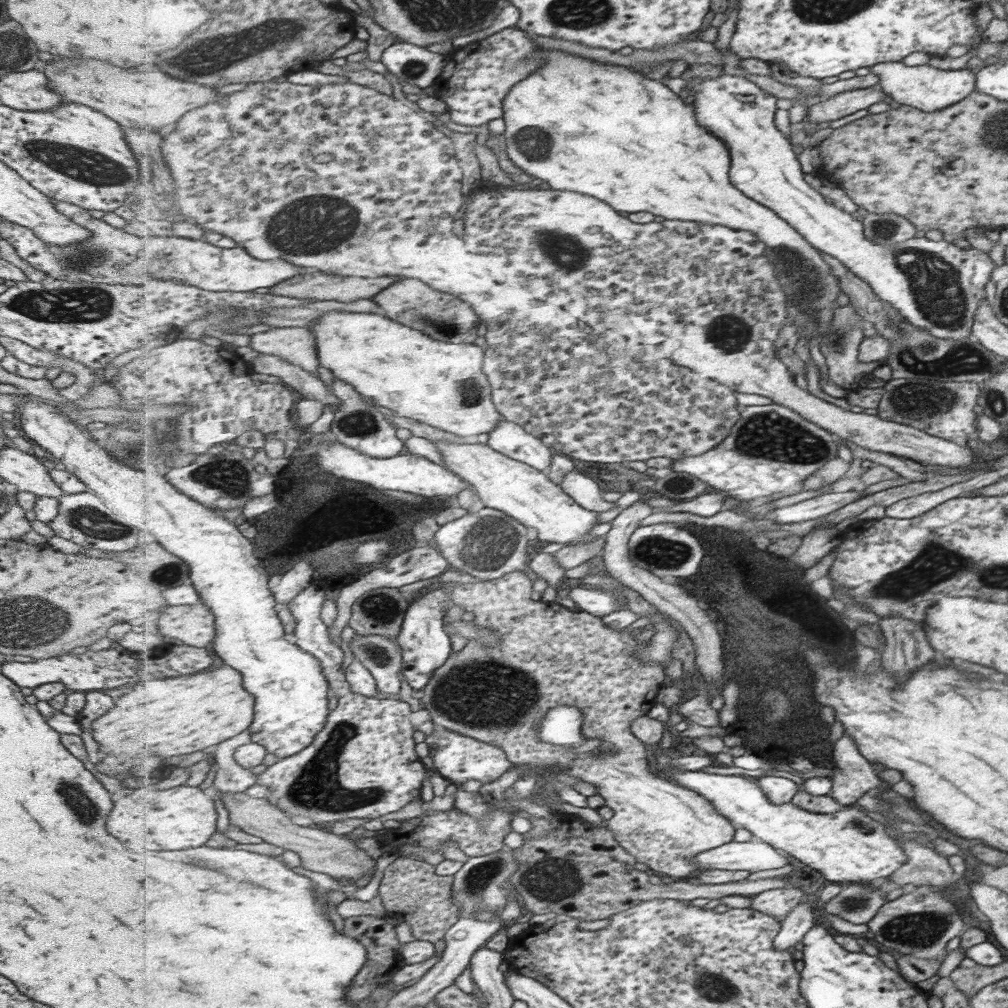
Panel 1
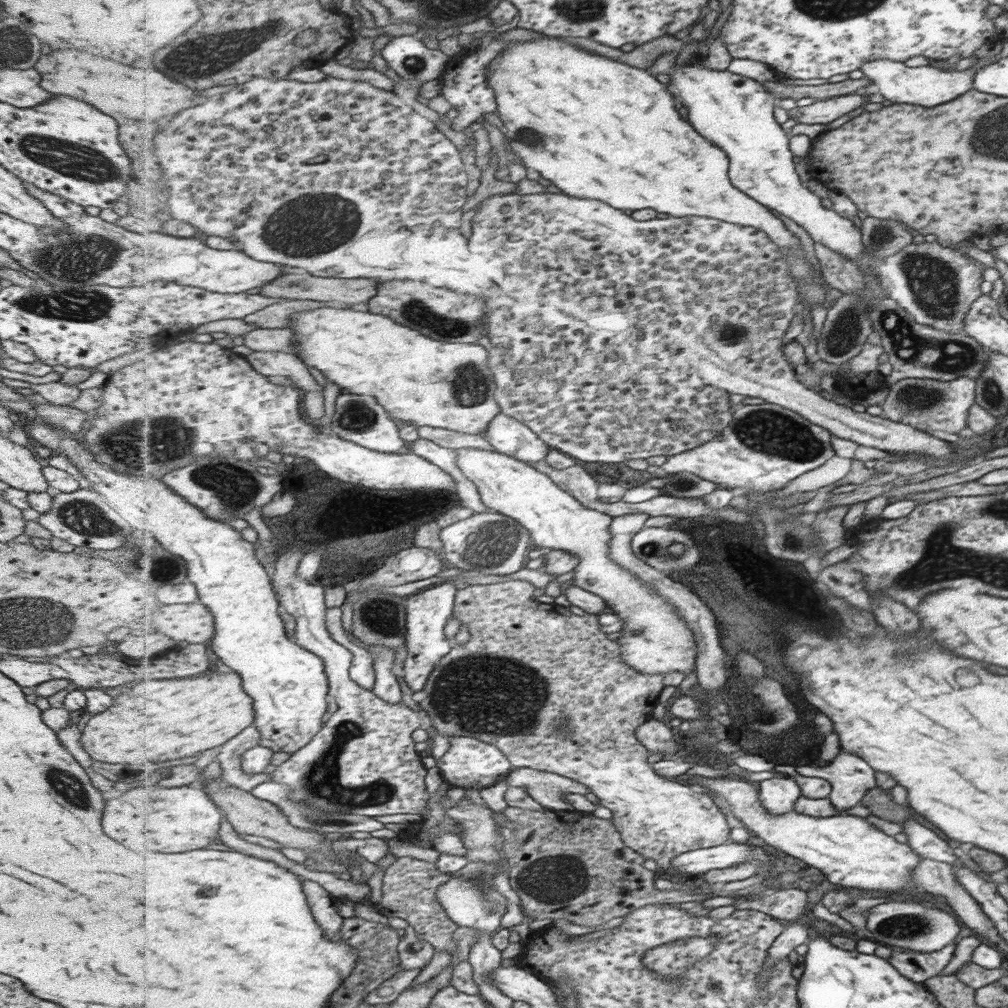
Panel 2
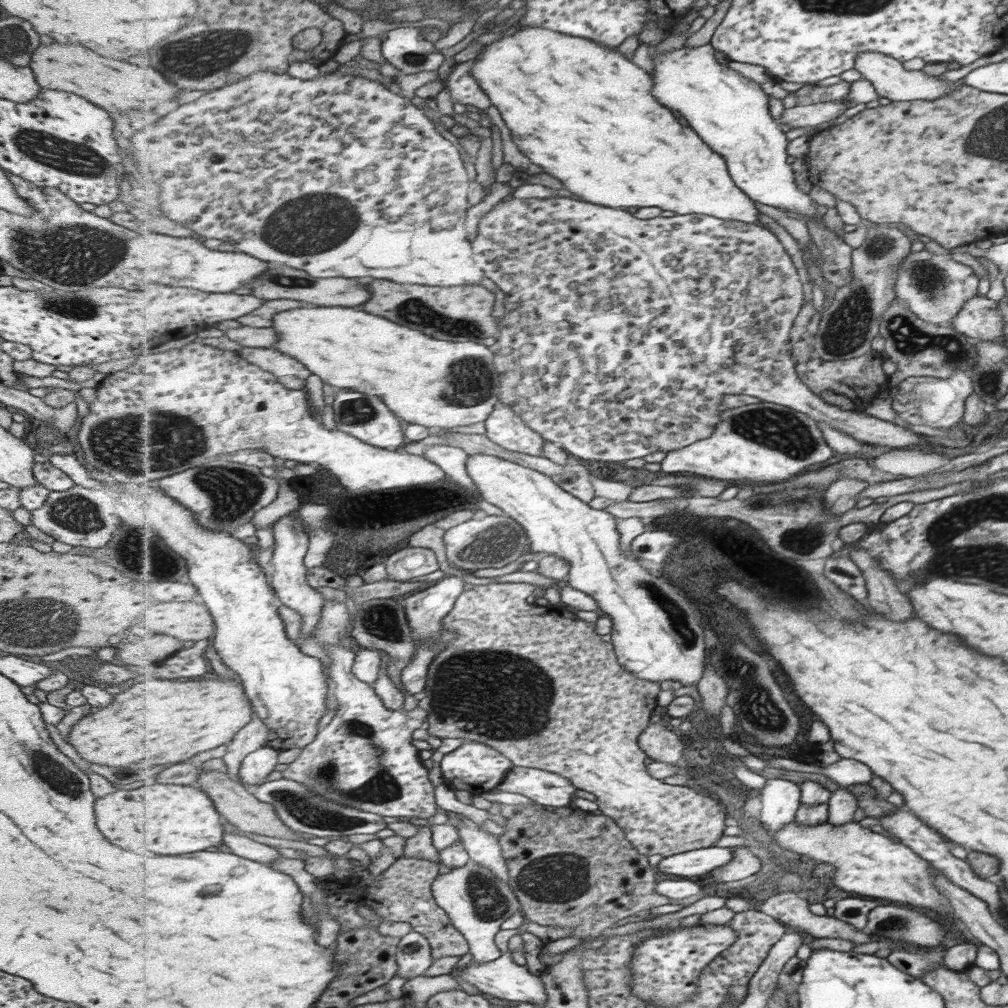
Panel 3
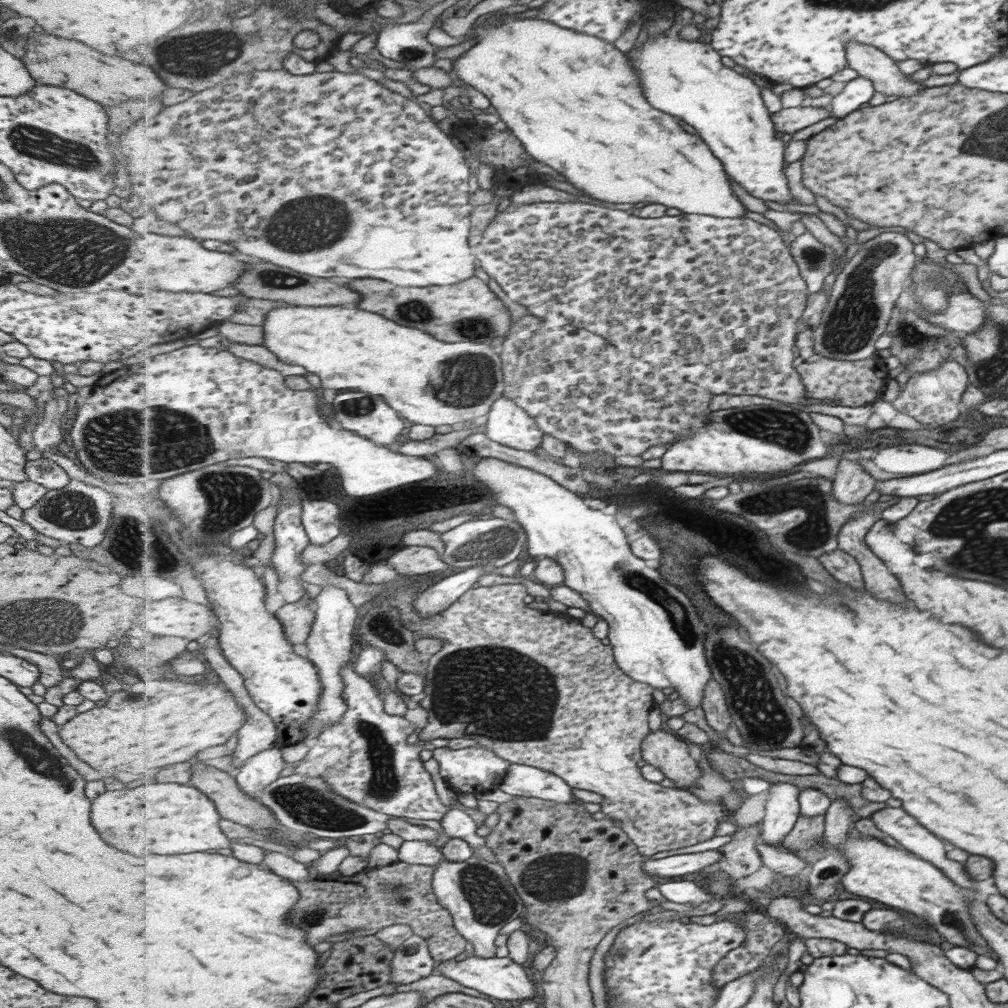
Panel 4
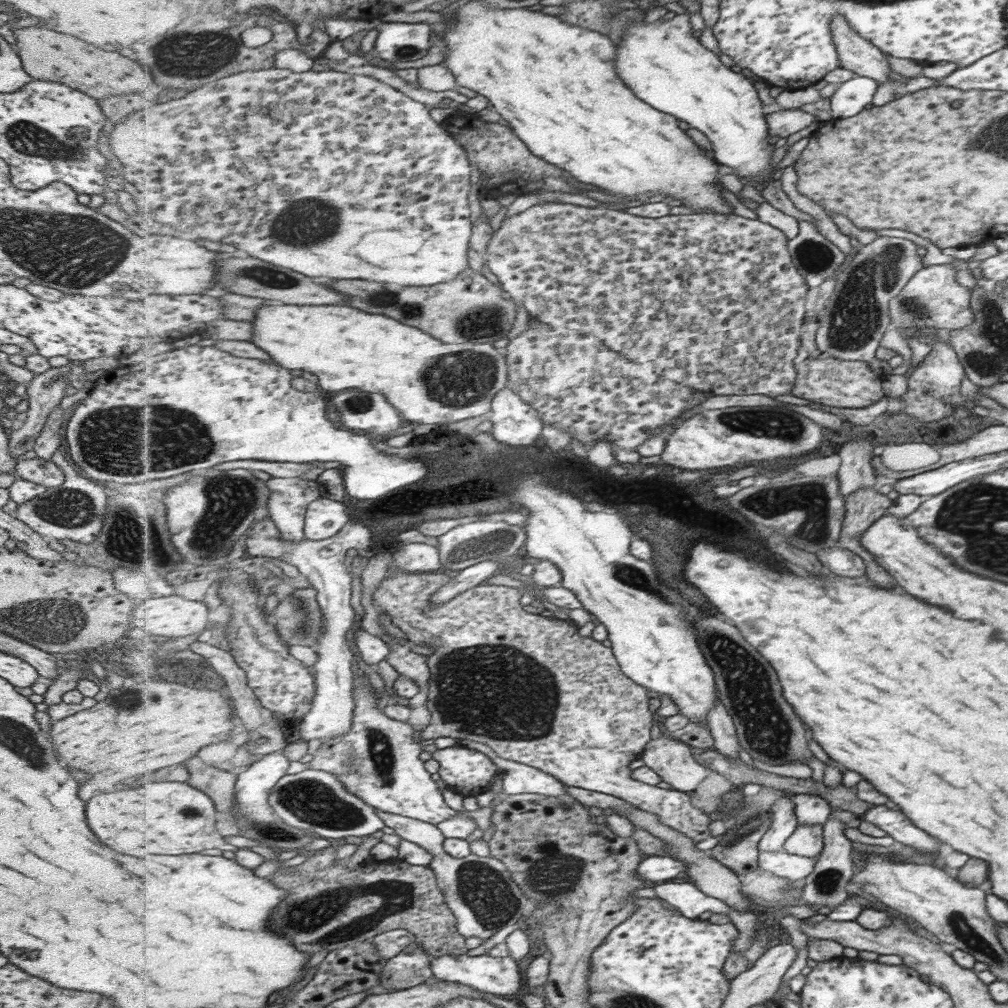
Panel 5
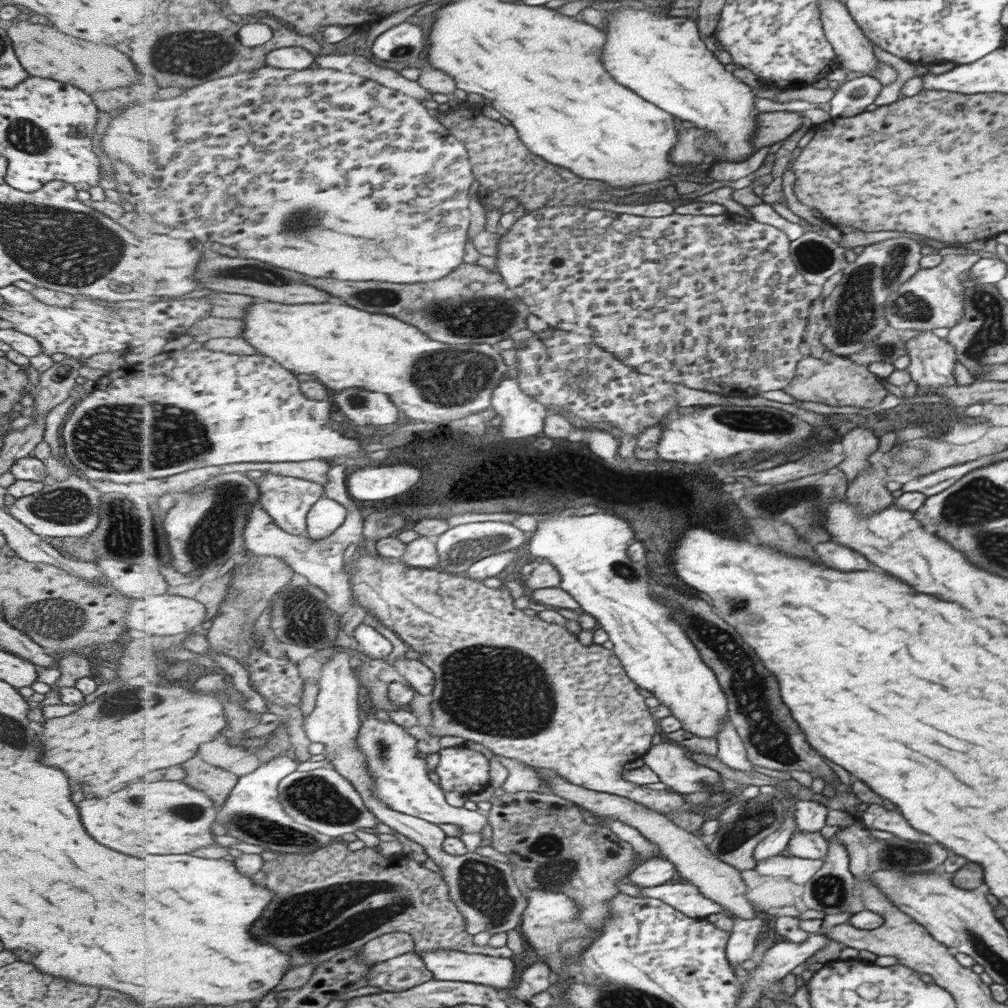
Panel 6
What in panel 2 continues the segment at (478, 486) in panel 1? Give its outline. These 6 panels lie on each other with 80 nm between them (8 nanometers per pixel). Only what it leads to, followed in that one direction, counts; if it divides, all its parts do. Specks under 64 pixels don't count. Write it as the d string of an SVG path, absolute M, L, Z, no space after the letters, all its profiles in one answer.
M458 448L458 465L462 468L468 479L471 479L475 485L478 486L485 506L487 506L493 512L499 512L505 514L505 516L518 521L529 533L531 534L532 540L537 548L548 548L552 550L563 550L571 555L575 555L580 558L577 569L574 571L574 585L589 591L590 593L596 594L601 598L605 599L610 612L618 614L623 620L624 625L622 628L622 635L618 638L621 643L621 649L623 649L624 661L629 663L635 670L642 672L643 674L671 674L671 672L681 672L685 674L691 674L691 672L697 673L697 639L695 631L689 628L688 622L685 617L682 617L675 605L672 605L663 595L660 595L653 586L645 584L643 580L639 580L631 570L625 570L623 565L620 565L617 561L611 558L611 548L609 543L613 540L613 534L611 534L611 524L614 518L609 514L599 512L599 510L591 510L587 506L583 506L582 502L579 502L572 494L565 492L561 486L559 486L548 474L537 470L532 464L526 463L525 461L516 459L515 457L499 453L497 450L479 450L478 448Z

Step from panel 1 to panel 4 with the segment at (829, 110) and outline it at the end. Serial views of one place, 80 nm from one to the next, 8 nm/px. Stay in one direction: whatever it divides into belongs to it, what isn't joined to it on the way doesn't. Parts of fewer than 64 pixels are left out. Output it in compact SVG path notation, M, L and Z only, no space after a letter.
M798 107L798 108L785 108L772 114L773 122L779 132L793 134L803 130L805 126L811 126L814 122L825 120L829 118L829 107L811 108L811 107Z

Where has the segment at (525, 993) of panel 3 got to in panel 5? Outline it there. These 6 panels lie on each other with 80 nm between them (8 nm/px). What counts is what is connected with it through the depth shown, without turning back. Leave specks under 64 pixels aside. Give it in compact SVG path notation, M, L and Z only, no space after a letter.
M488 954L477 956L445 955L432 958L431 968L439 981L458 982L477 991L485 991L503 998L508 996L517 998L517 994L527 991L528 987L527 983L523 985L521 968L517 966L517 961L511 955L505 958L493 957Z

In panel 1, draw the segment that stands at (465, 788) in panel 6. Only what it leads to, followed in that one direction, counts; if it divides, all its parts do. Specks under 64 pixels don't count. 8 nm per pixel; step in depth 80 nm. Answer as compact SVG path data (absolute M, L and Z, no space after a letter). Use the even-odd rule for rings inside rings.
M435 726L433 733L426 737L425 742L429 745L434 769L453 783L467 782L472 778L487 784L497 778L500 779L515 766L501 747L481 742L476 738L459 734L444 727ZM433 746L438 746L436 751L431 750Z

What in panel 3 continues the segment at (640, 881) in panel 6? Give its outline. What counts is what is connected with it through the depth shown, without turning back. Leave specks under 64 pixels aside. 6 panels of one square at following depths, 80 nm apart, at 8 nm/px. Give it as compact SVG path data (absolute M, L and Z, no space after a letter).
M709 847L663 858L659 861L654 871L658 870L663 874L673 874L684 878L690 876L701 876L712 872L720 866L731 862L734 852L728 847Z

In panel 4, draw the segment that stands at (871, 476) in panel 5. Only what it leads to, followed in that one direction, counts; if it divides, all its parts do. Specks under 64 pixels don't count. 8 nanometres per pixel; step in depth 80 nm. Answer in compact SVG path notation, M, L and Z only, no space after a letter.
M848 452L839 458L835 476L831 480L832 495L837 502L855 505L874 490L876 480L863 470L855 457L849 460L847 454Z

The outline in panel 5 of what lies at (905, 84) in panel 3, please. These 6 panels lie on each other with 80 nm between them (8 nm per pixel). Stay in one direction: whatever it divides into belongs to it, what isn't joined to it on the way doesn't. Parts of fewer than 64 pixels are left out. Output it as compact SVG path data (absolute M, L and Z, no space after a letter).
M837 13L829 30L833 34L833 43L840 52L841 68L851 71L857 76L872 78L878 85L888 80L888 63L883 53L873 44L855 34L842 14Z

